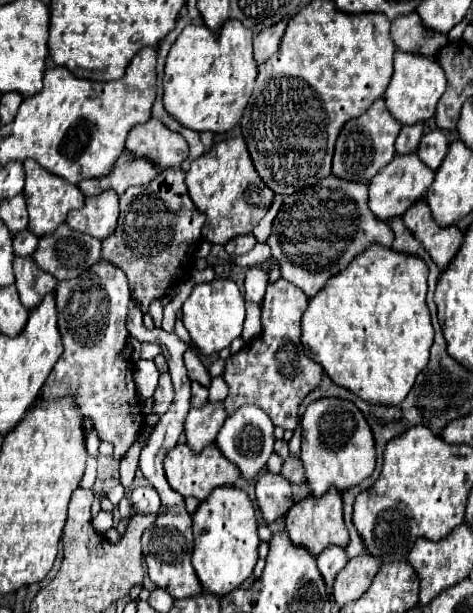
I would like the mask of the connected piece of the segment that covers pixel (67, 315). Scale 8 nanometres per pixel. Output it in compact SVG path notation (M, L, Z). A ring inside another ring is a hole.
M99 261L83 273L83 277L61 281L55 297L65 351L49 373L41 393L49 399L77 395L77 405L81 413L95 423L99 439L111 441L115 445L115 459L123 459L143 427L139 395L133 383L133 365L121 359L129 335L125 327L127 303L131 299L127 275L115 269L115 265Z

